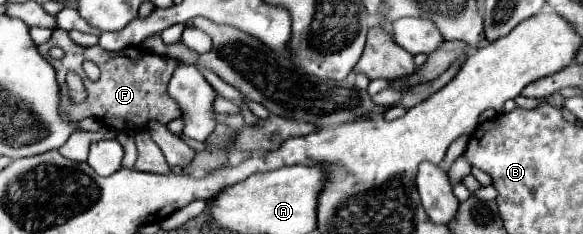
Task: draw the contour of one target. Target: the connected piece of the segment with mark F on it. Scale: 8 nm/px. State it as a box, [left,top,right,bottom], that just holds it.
[36,29,182,131]

